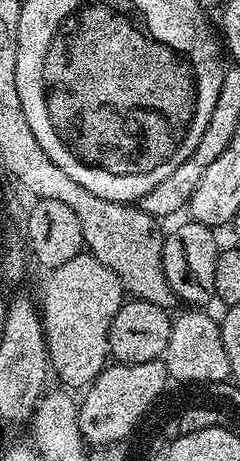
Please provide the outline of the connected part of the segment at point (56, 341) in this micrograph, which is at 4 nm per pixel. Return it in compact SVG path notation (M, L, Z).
M88 253L71 257L67 265L52 268L46 275L39 312L52 374L57 374L66 388L88 388L110 358L109 330L126 298L125 289L107 265Z

